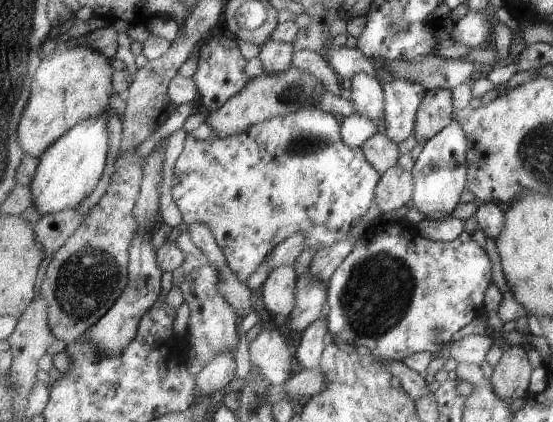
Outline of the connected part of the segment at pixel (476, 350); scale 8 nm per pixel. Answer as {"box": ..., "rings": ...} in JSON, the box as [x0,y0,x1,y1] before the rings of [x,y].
{"box":[449,335,494,365],"rings":[[[468,335],[450,345],[449,354],[458,363],[481,365],[494,344],[494,339],[489,335]]]}

